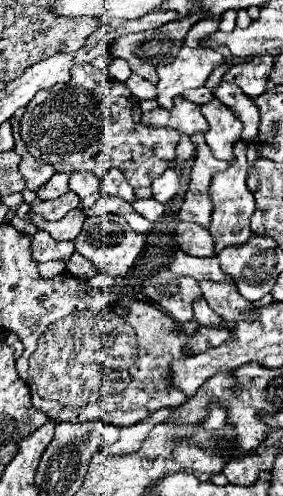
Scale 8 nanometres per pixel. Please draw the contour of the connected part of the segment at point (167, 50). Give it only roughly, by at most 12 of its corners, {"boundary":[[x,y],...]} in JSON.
{"boundary":[[202,16],[114,40],[110,54],[156,84]]}

